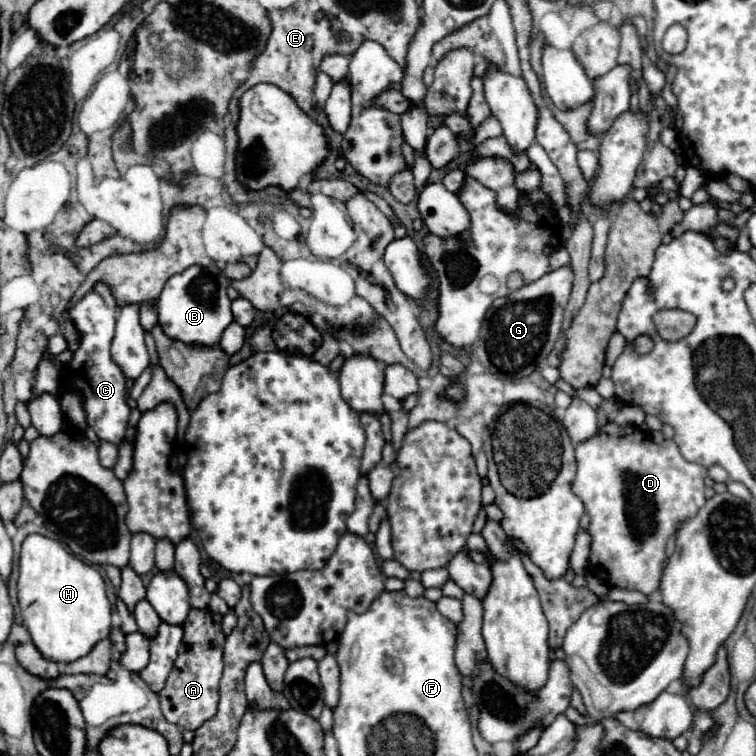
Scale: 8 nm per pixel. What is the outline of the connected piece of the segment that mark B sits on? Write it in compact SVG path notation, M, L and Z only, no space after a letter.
M190 266L184 272L174 274L166 282L156 308L164 332L168 332L172 340L184 340L186 344L218 344L224 328L234 320L224 286L208 268L202 266Z

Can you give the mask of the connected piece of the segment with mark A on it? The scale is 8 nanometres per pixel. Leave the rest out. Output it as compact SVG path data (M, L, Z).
M192 608L184 622L184 640L178 650L176 664L166 680L166 686L158 694L162 714L168 722L180 724L188 730L196 730L204 720L212 718L218 710L218 682L222 676L222 616L210 608Z

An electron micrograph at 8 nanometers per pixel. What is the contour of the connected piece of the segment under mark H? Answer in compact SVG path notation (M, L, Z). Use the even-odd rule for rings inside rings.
M30 534L20 552L18 577L18 602L22 612L22 622L28 628L32 642L42 652L42 656L56 662L72 662L86 656L96 642L108 638L110 634L110 602L106 598L106 586L98 570L78 560L74 554L66 552L58 540L46 538L42 534Z

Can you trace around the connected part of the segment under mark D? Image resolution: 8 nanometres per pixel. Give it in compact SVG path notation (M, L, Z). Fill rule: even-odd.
M606 422L598 434L594 434L586 442L580 442L576 446L576 460L578 472L572 482L572 490L584 502L590 516L590 568L604 568L608 574L600 576L604 576L604 582L608 586L638 590L646 596L654 596L656 592L660 592L662 566L666 560L666 542L678 530L680 522L688 520L688 516L694 516L706 502L706 468L688 462L674 440L656 444L640 428L632 424L622 426L616 422Z

